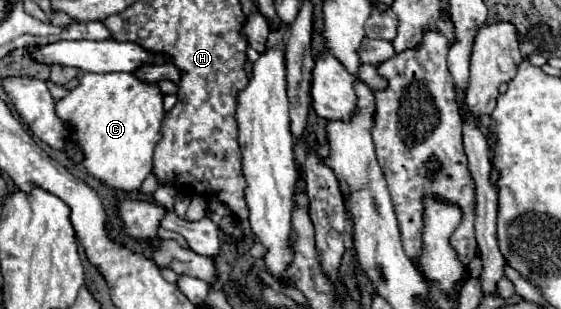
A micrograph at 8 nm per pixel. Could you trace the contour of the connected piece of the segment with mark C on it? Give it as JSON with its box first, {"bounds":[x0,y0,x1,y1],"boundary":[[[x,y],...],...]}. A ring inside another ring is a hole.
{"bounds":[56,72,162,192],"boundary":[[[128,72],[82,74],[78,88],[56,102],[58,118],[68,126],[70,142],[82,152],[76,170],[100,180],[116,192],[134,192],[152,172],[152,154],[162,138],[162,94],[156,84],[136,80]]]}

